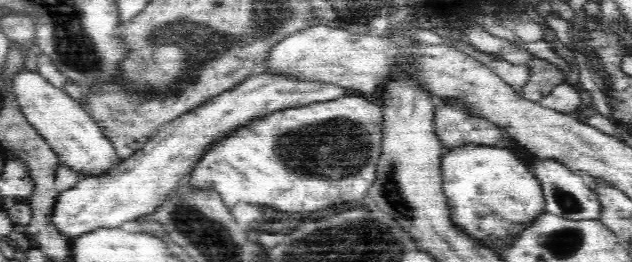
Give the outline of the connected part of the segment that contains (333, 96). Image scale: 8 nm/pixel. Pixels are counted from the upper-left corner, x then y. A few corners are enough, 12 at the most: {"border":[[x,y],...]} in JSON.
{"border":[[270,68],[165,124],[106,175],[61,191],[73,240],[150,216],[203,151],[258,114],[347,87]]}

